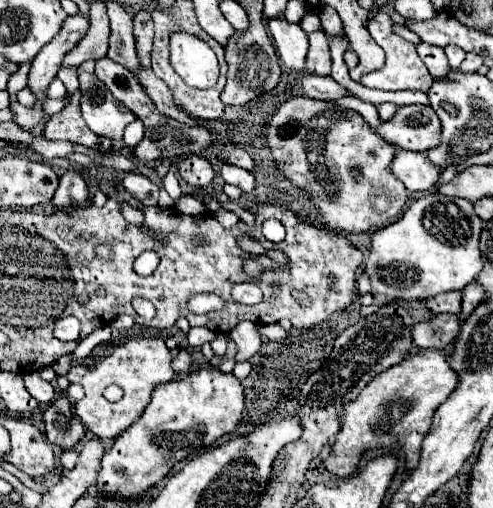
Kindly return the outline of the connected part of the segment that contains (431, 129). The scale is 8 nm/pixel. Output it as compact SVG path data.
M402 106L390 122L382 122L378 134L402 150L426 152L440 144L440 120L430 106Z

